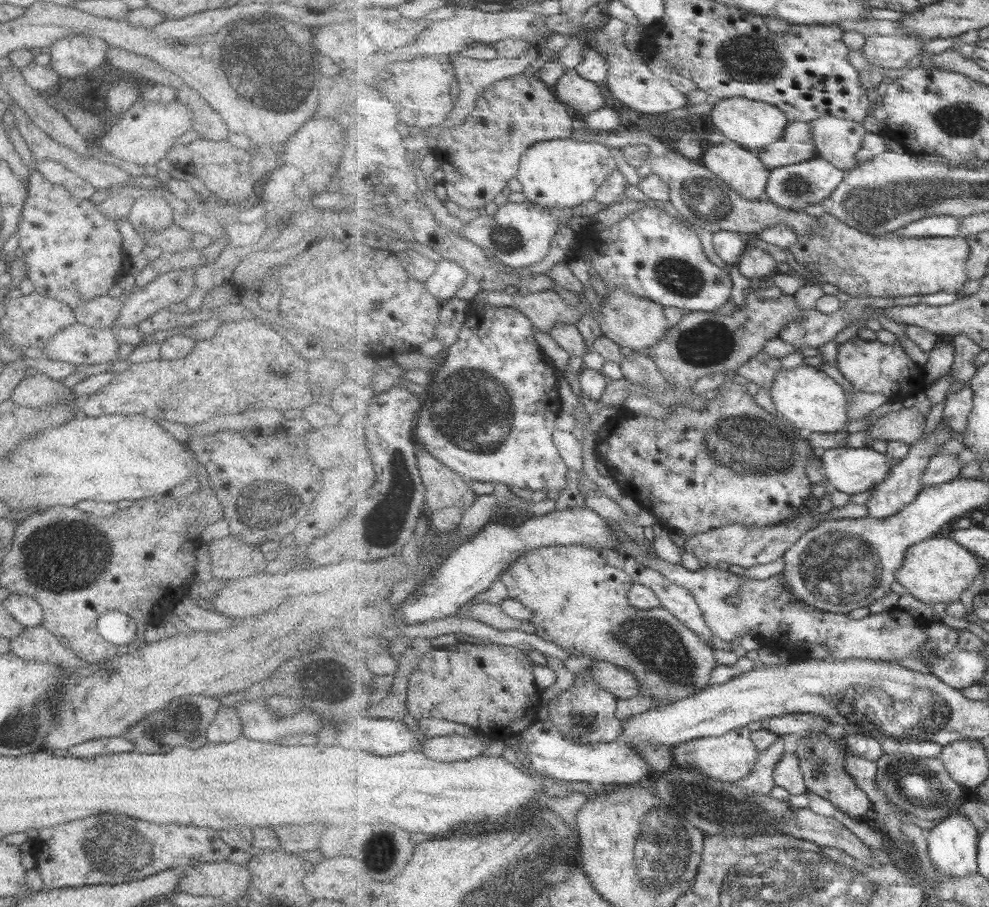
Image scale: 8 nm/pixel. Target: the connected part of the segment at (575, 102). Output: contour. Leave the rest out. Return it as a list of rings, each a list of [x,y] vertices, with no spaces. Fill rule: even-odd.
[[[577,69],[567,72],[554,90],[560,100],[583,114],[606,107],[606,96],[602,86],[584,78]]]

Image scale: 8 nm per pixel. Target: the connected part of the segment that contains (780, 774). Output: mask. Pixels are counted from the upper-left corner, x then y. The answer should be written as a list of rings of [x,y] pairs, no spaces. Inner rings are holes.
[[[796,752],[786,753],[776,768],[777,785],[792,795],[808,794],[809,786],[802,768],[802,758]]]

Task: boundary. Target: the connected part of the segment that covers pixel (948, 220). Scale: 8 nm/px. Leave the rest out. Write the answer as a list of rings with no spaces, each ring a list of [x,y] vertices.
[[[938,215],[918,220],[913,224],[905,226],[894,234],[907,238],[958,238],[961,219],[956,216]]]

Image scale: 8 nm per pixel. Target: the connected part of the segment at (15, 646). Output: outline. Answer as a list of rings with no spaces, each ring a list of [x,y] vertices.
[[[43,625],[34,627],[25,627],[22,634],[16,634],[11,639],[11,652],[25,660],[37,661],[40,663],[53,663],[54,665],[63,665],[68,668],[74,668],[79,665],[80,661],[77,656],[70,651],[70,648],[65,648],[60,641],[50,633]]]

